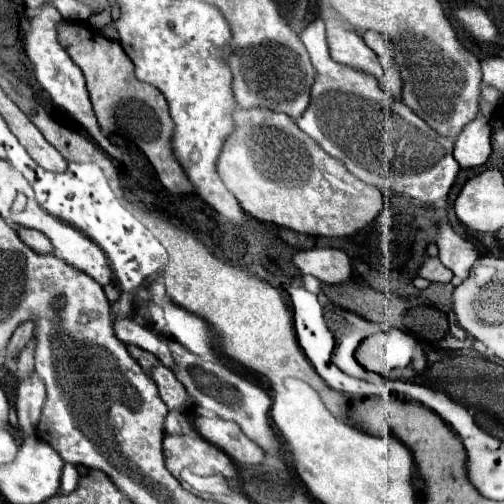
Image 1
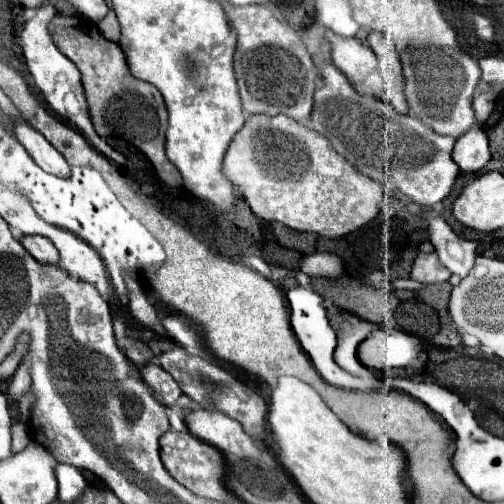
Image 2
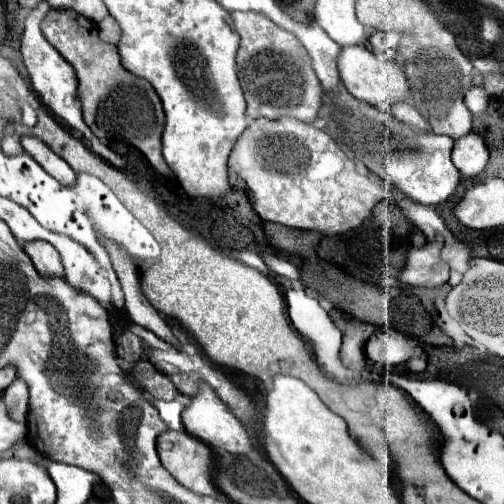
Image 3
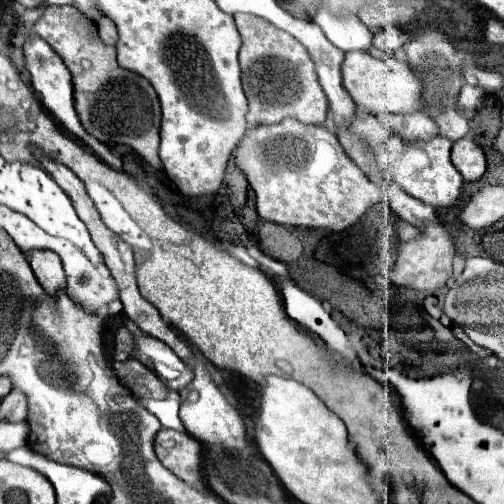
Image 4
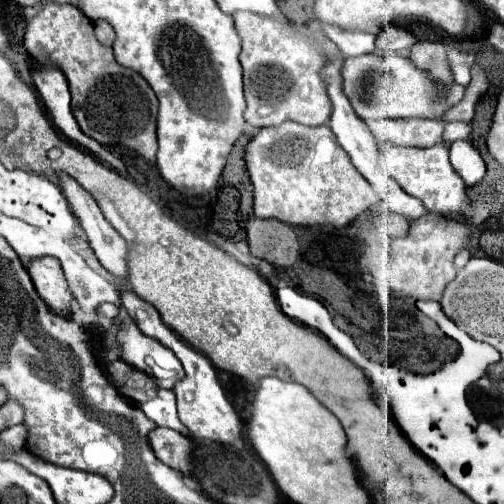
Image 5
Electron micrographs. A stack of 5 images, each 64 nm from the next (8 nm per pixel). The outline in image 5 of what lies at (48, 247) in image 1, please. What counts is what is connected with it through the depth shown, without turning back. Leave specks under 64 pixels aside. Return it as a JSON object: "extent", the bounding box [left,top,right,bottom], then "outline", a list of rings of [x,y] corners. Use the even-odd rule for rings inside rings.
{"extent":[28,256,74,318],"outline":[[[44,256],[40,260],[32,260],[28,264],[28,274],[32,278],[36,292],[48,304],[48,308],[56,316],[68,318],[72,314],[74,296],[72,296],[72,292],[68,292],[60,262],[50,256]]]}

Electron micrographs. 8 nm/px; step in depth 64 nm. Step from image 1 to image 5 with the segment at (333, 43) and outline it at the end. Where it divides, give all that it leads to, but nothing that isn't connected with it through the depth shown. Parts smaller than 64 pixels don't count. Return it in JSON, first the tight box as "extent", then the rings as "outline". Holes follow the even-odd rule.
{"extent":[342,52,464,120],"outline":[[[388,52],[386,56],[362,54],[356,58],[346,58],[342,66],[342,80],[344,94],[362,120],[438,118],[464,98],[464,86],[454,84],[452,88],[440,88],[430,74],[416,68],[410,58],[398,52]]]}

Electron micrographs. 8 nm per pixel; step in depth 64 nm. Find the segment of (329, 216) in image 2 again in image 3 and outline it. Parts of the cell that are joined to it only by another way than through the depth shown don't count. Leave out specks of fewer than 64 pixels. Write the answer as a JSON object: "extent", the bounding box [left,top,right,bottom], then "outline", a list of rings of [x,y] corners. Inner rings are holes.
{"extent":[228,116,386,234],"outline":[[[290,116],[278,120],[254,120],[238,138],[228,158],[228,168],[236,172],[254,194],[252,206],[262,220],[290,228],[318,230],[324,234],[344,234],[352,228],[358,228],[370,216],[372,208],[386,196],[384,188],[378,186],[364,168],[358,170],[354,160],[346,156],[346,152],[336,144],[336,140],[332,140],[330,134],[314,124],[306,124]]]}

